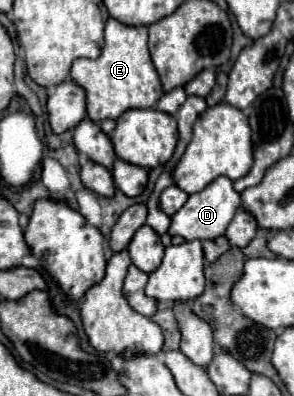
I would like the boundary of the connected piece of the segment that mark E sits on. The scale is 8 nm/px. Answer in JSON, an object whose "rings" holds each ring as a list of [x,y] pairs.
{"rings":[[[115,18],[107,20],[101,56],[95,60],[77,58],[71,68],[71,80],[85,88],[87,114],[93,122],[101,122],[105,118],[117,120],[125,110],[131,108],[153,108],[163,96],[163,86],[147,48],[147,28],[127,26]]]}

